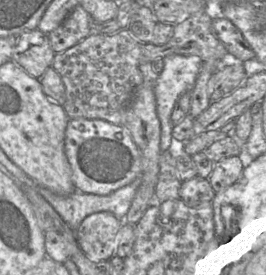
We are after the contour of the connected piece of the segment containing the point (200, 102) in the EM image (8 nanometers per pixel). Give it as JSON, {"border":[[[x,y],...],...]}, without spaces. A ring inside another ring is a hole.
{"border":[[[227,53],[220,62],[203,64],[203,72],[201,72],[196,86],[191,92],[191,116],[193,120],[196,120],[205,113],[212,104],[208,85],[210,78],[217,73],[221,67],[232,66],[235,63],[238,63],[238,61]],[[205,64],[209,67],[207,70],[205,69]]]}

